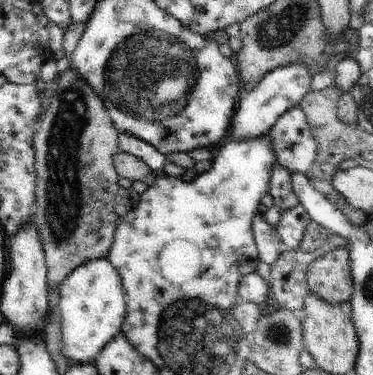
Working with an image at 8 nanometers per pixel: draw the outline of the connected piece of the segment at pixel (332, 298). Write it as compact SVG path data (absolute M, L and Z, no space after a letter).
M345 247L326 251L309 266L306 276L310 293L331 305L349 302L352 296L350 263L349 250Z

